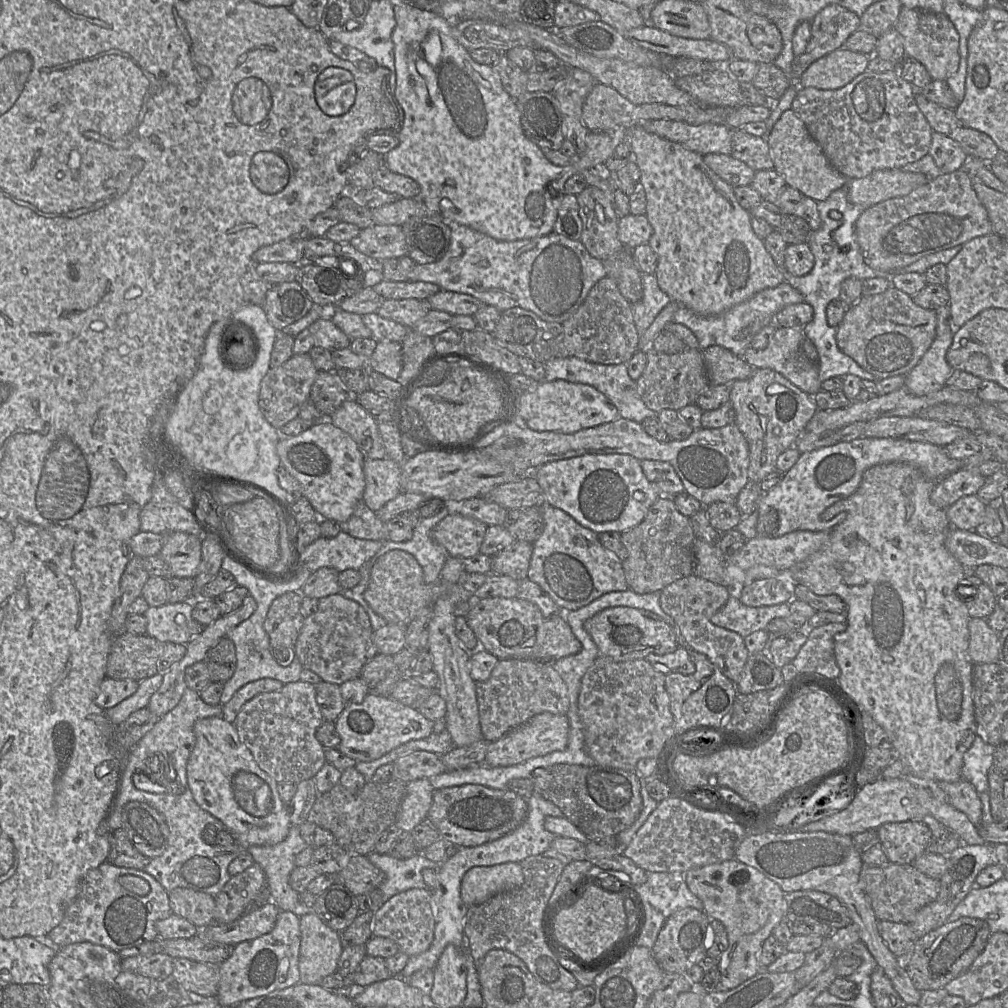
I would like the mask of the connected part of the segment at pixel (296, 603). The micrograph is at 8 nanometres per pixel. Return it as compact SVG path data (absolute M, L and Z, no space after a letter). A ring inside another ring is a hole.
M300 592L285 593L272 602L264 622L272 655L282 667L289 666L296 657L295 643L305 619L301 604Z

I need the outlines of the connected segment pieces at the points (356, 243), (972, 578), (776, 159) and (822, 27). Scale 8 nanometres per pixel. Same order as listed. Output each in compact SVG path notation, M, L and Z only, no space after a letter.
M371 225L349 243L361 253L386 260L408 255L406 236L399 225Z
M966 570L966 578L962 579L957 585L956 595L965 603L970 618L986 619L997 608L998 597L985 583L974 575L973 570Z
M792 108L783 112L766 139L773 160L773 169L783 177L786 185L797 189L804 196L815 201L825 200L833 191L850 180L829 163L819 144Z
M829 4L819 11L810 21L810 27L811 37L805 51L801 55L794 57L792 62L791 78L794 82L814 61L841 48L847 38L860 29L860 16L840 4Z

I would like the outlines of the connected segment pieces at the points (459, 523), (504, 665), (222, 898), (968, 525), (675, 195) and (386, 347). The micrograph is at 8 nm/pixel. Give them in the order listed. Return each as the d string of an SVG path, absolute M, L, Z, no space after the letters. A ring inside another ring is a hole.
M454 511L431 531L434 542L444 547L449 556L465 559L480 553L487 525Z
M500 659L490 677L476 682L479 722L483 739L493 743L507 732L542 713L565 715L569 709L567 686L553 667L554 661Z
M256 862L242 873L232 876L214 897L215 924L227 924L240 918L264 889L266 876Z
M973 494L961 497L945 510L951 527L974 530L983 522L986 508L987 504Z
M639 124L634 125L627 130L627 142L632 151L632 159L635 161L640 171L640 183L646 196L645 215L653 229L648 244L656 254L657 258L655 276L659 288L666 293L671 300L700 316L717 315L748 300L757 292L767 288L774 288L785 281L782 270L775 264L771 255L765 249L764 241L754 233L751 226L751 215L748 210L741 207L737 202L734 188L706 166L702 155L690 151L678 143L664 139L656 134L649 133Z
M394 341L377 342L367 368L397 380L402 370L402 344Z

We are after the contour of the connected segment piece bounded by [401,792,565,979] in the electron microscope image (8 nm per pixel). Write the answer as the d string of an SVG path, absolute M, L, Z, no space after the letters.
M535 792L527 799L527 806L527 816L516 829L499 839L479 846L459 847L454 856L440 864L436 871L439 886L434 890L429 890L435 921L434 939L427 951L409 958L408 963L401 972L403 979L408 979L412 974L421 969L434 969L447 945L453 944L462 948L463 944L465 944L464 926L468 907L461 900L460 887L463 876L470 868L494 866L507 862L519 863L529 856L543 854L550 847L557 836L544 828L544 821L547 816L565 818L565 814L552 802Z

